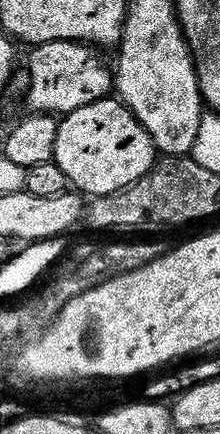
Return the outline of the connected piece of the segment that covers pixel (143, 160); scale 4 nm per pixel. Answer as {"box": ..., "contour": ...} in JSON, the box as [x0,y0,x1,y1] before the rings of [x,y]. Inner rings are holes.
{"box":[52,95,158,197],"contour":[[[109,95],[94,103],[86,103],[86,107],[78,107],[59,118],[54,135],[52,160],[58,167],[62,167],[68,184],[73,190],[84,195],[100,197],[107,193],[125,190],[140,176],[150,172],[158,160],[158,150],[146,127],[133,115],[131,108],[123,100]]]}

